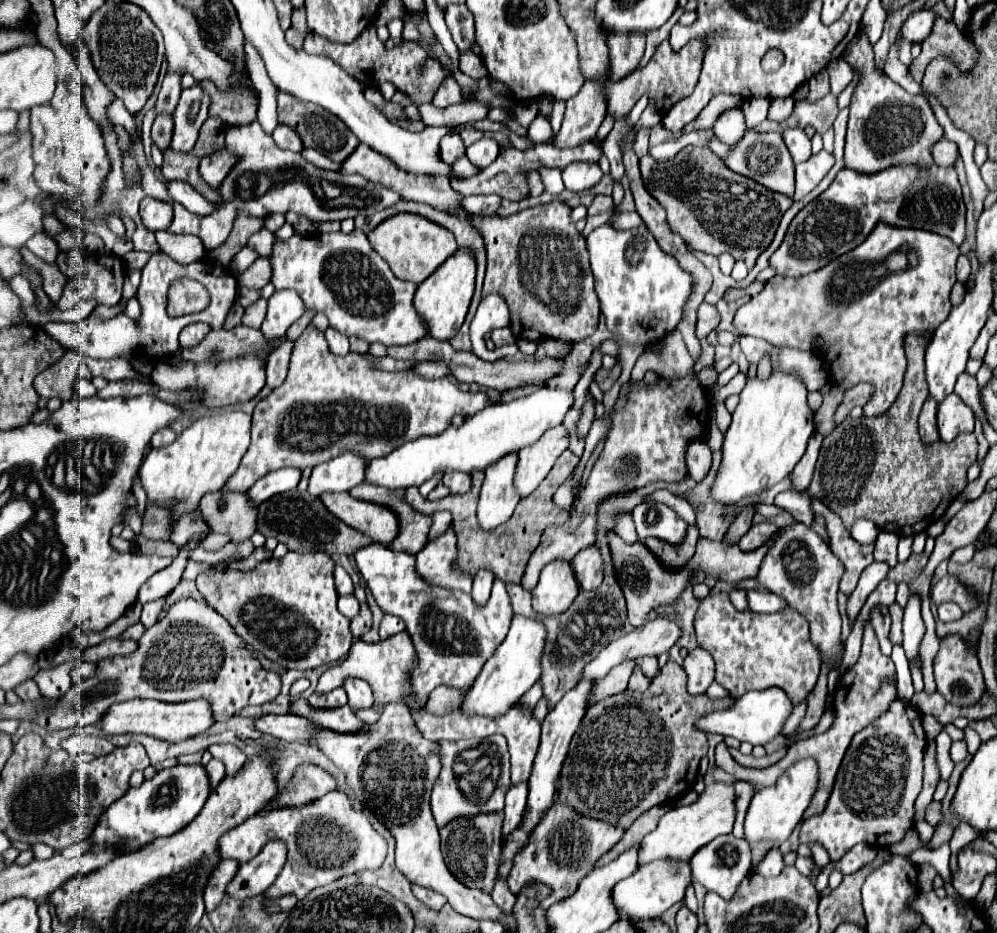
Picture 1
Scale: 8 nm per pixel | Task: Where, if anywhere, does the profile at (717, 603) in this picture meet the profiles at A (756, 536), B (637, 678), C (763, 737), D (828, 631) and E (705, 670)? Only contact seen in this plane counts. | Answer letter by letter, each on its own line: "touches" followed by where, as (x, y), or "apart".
A: apart
B: apart
C: touches (771, 686)
D: touches (808, 631)
E: touches (713, 660)

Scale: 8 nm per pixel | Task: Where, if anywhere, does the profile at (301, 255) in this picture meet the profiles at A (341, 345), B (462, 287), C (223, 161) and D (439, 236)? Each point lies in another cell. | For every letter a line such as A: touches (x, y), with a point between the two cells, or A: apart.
A: touches (338, 332)
B: touches (417, 311)
C: apart
D: touches (387, 262)

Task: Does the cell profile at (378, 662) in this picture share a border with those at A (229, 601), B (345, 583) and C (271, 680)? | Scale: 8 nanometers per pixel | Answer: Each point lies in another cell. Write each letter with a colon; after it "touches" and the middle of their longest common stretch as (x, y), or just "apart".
A: touches (349, 648)
B: apart
C: apart

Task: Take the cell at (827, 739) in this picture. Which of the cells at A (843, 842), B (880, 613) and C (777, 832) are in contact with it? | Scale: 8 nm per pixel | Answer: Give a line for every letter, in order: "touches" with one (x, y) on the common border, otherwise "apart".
A: touches (845, 754)
B: touches (878, 640)
C: touches (791, 766)

